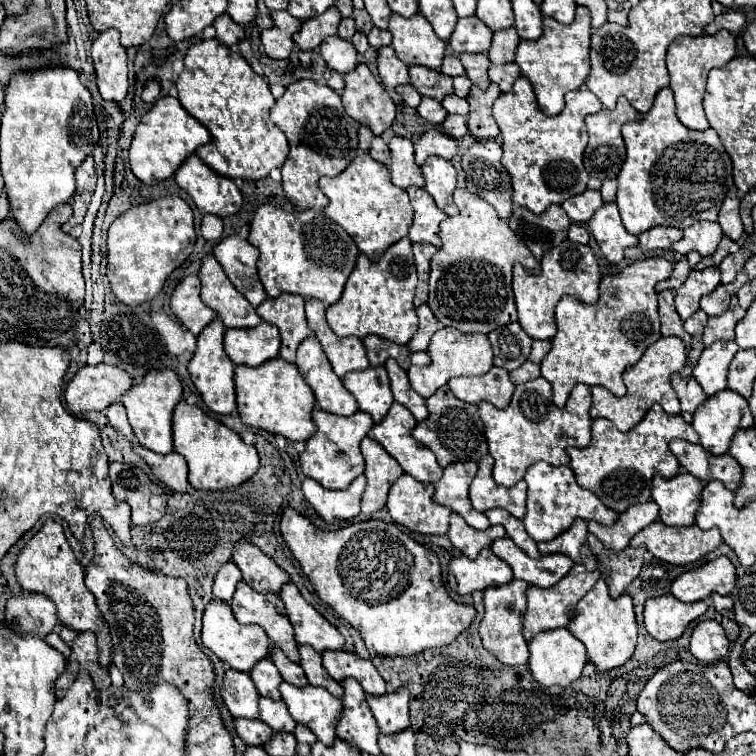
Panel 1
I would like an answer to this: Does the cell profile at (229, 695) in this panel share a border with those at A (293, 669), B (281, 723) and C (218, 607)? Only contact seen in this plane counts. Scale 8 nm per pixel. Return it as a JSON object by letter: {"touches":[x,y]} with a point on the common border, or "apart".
{"A":"apart","B":{"touches":[258,707]},"C":{"touches":[238,669]}}

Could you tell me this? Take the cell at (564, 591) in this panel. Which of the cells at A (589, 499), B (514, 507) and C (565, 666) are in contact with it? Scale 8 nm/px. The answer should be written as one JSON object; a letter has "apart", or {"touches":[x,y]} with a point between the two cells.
{"A":"apart","B":"apart","C":{"touches":[545,630]}}

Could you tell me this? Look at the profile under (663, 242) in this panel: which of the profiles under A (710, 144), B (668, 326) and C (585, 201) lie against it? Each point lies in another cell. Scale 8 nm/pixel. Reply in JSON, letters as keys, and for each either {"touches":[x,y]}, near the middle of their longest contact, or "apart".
{"A":{"touches":[660,225]},"B":"apart","C":"apart"}

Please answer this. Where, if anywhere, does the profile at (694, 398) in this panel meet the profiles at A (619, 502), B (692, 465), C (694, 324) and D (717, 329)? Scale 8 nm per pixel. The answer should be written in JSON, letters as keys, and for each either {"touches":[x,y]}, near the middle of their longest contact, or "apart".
{"A":{"touches":[684,419]},"B":"apart","C":{"touches":[683,376]},"D":"apart"}

